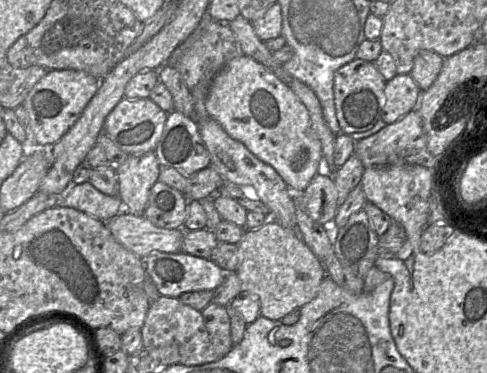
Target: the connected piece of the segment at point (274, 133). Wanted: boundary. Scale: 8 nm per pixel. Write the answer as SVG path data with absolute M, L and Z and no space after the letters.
M245 54L236 57L215 75L205 99L205 109L230 137L242 142L258 159L272 166L293 193L304 192L318 174L322 148L312 129L307 108L285 83L253 58Z

